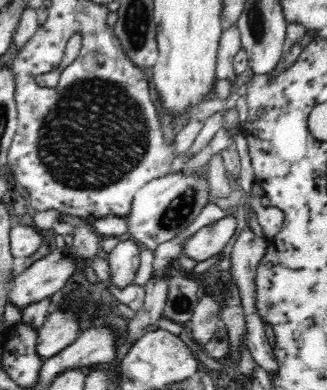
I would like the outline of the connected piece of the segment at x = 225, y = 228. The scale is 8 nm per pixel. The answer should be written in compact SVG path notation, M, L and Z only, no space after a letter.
M227 215L218 222L200 228L182 244L185 258L192 260L193 263L198 263L215 256L232 238L236 228L238 226L232 215Z

